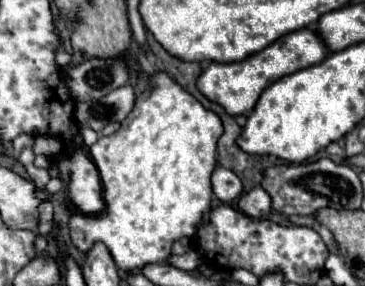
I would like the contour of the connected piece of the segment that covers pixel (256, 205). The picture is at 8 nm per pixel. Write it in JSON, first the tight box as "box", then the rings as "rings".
{"box":[238,187,272,219],"rings":[[[254,187],[250,193],[246,193],[238,199],[238,207],[248,217],[260,219],[260,217],[266,217],[272,211],[272,199],[262,187]]]}

